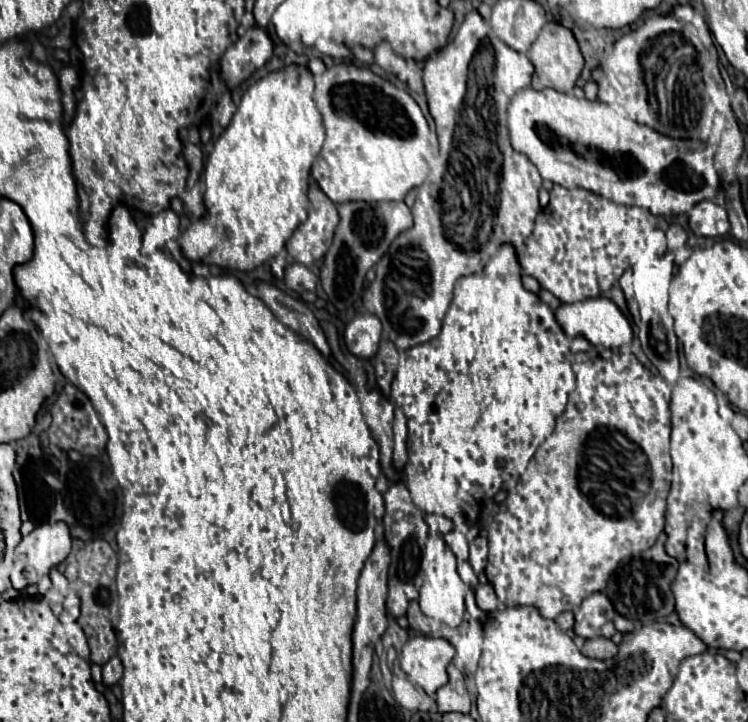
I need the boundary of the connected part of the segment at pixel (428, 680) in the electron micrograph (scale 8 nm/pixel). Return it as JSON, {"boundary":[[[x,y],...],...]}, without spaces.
{"boundary":[[[414,635],[402,647],[402,669],[412,683],[422,687],[430,697],[448,683],[448,665],[454,647],[446,639]]]}

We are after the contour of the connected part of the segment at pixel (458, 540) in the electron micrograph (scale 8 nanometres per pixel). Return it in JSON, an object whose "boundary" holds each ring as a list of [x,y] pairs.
{"boundary":[[[450,531],[448,535],[444,535],[444,541],[448,543],[448,547],[452,549],[452,553],[460,561],[468,559],[468,541],[466,541],[466,537],[460,531]]]}

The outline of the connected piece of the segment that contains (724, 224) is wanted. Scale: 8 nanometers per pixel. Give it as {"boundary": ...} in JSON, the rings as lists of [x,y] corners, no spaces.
{"boundary":[[[700,201],[690,211],[690,229],[700,237],[722,237],[730,231],[728,213],[712,201]]]}

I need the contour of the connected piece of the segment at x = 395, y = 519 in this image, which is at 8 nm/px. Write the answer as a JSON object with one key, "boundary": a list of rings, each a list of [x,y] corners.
{"boundary":[[[404,481],[394,483],[386,493],[386,515],[384,515],[384,537],[386,543],[392,547],[392,563],[390,563],[390,575],[388,575],[388,601],[386,607],[392,617],[406,615],[410,599],[418,597],[418,591],[422,587],[422,573],[420,573],[420,561],[424,553],[424,541],[428,535],[428,525],[424,521],[424,515],[420,509],[412,503],[410,493],[404,485]]]}

